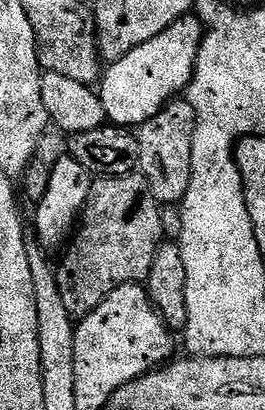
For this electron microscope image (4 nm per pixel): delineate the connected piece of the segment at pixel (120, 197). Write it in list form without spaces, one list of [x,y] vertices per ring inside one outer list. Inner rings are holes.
[[[140,173],[92,180],[81,218],[64,248],[61,267],[59,263],[56,268],[63,305],[74,317],[94,311],[119,285],[148,280],[155,253],[163,242],[162,208]]]

